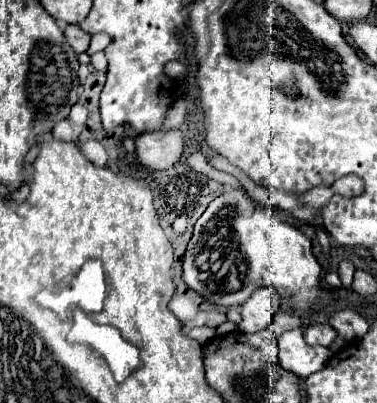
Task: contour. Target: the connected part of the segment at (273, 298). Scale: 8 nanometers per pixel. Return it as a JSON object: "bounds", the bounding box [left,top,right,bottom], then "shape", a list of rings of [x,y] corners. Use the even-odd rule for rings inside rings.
{"bounds":[239,288,281,332],"shape":[[[259,288],[251,294],[251,298],[241,306],[243,322],[239,324],[241,332],[259,332],[269,326],[273,316],[281,306],[281,298],[273,288]]]}

